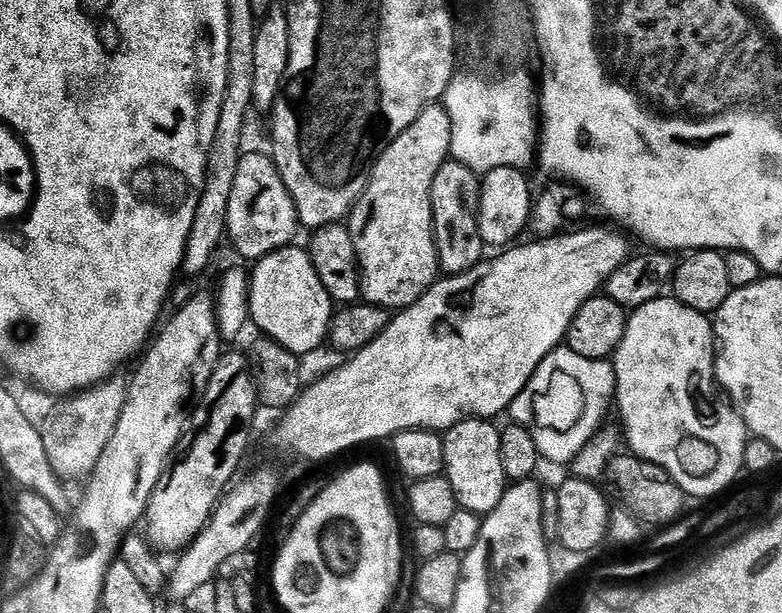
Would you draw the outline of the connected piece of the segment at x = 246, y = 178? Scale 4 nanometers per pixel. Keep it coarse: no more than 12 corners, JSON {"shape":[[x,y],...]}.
{"shape":[[245,151],[227,235],[249,262],[289,247],[300,215],[271,155]]}

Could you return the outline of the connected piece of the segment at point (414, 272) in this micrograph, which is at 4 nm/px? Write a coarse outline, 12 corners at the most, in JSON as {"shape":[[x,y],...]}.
{"shape":[[434,103],[380,156],[350,213],[367,303],[406,309],[441,275]]}

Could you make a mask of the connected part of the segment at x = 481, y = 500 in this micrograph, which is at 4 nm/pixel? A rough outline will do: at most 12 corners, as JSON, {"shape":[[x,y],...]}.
{"shape":[[484,418],[443,433],[456,503],[492,512],[506,491],[501,429]]}

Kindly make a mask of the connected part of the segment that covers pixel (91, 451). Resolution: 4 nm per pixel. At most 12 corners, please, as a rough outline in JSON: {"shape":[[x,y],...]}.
{"shape":[[127,387],[69,399],[44,430],[66,482],[89,477],[114,436]]}

